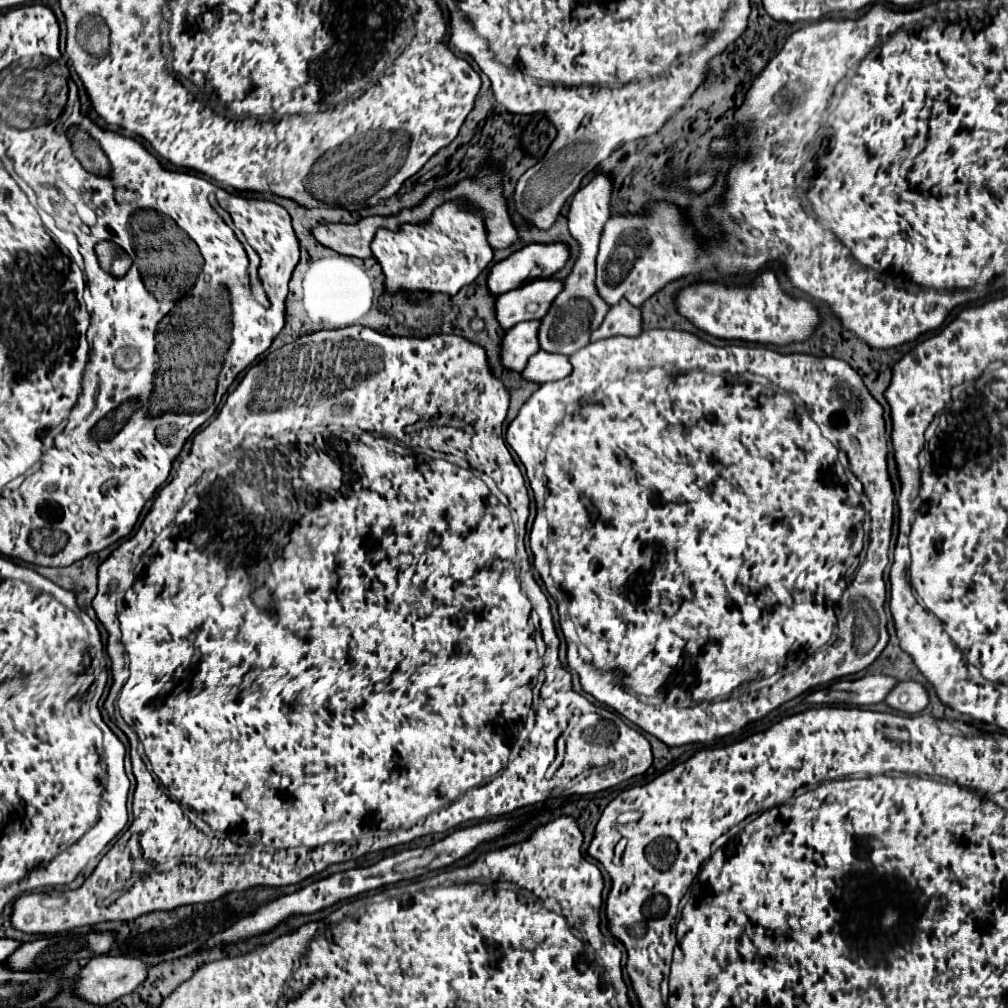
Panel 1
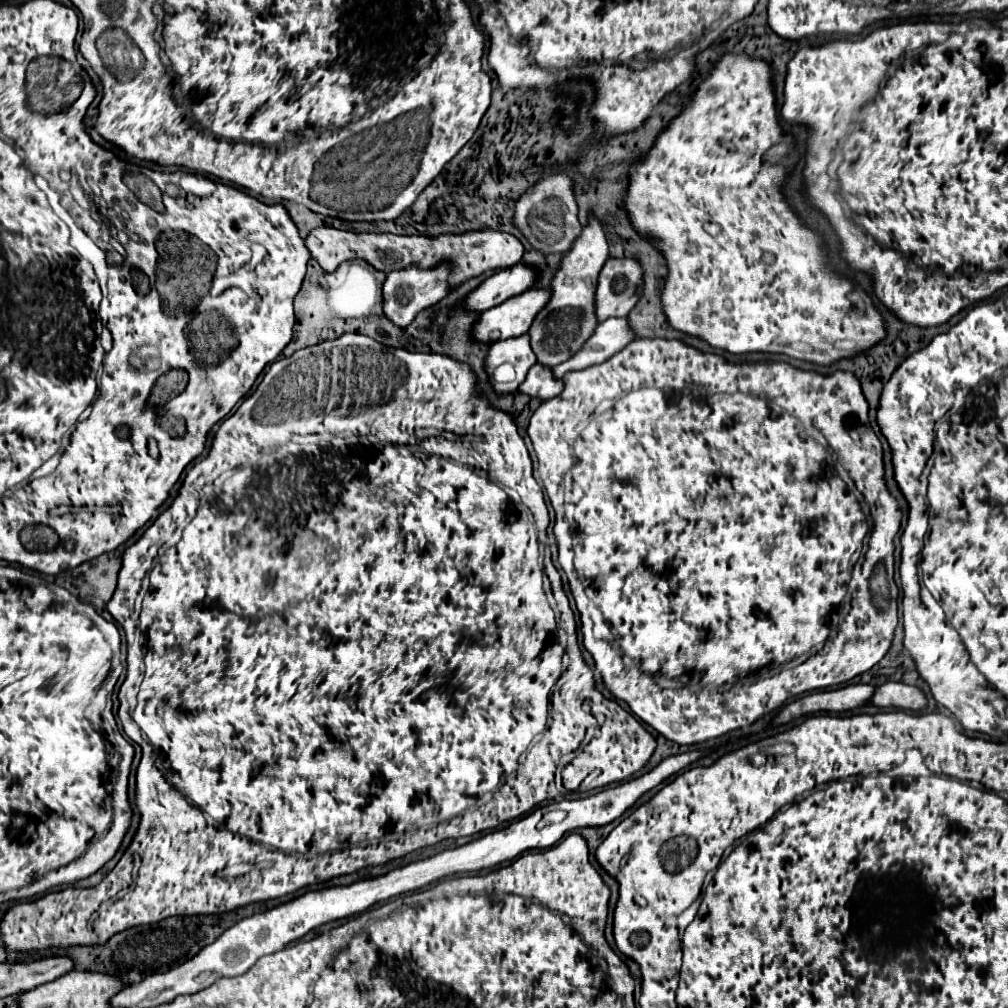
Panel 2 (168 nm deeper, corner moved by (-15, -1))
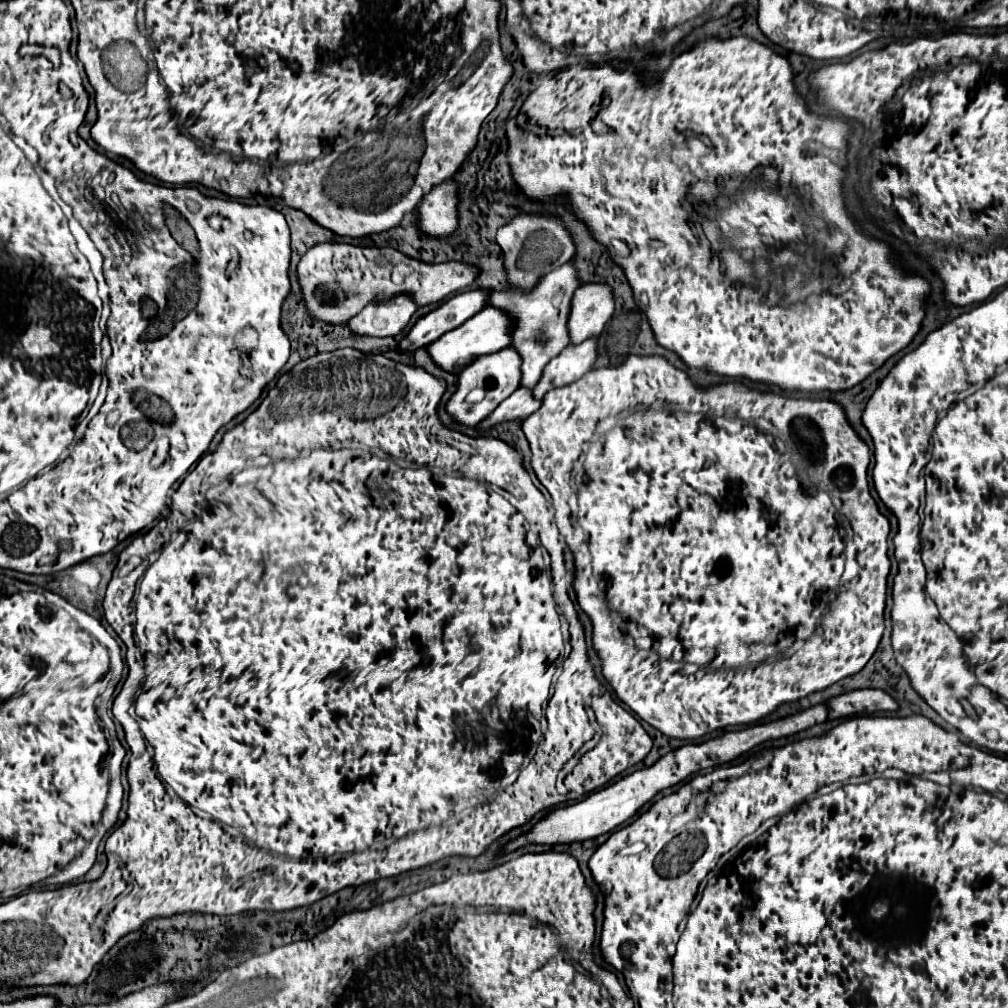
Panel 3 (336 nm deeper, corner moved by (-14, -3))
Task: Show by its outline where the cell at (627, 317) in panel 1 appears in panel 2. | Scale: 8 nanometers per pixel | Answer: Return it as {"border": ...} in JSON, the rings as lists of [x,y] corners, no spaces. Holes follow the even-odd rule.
{"border":[[[608,319],[594,329],[592,337],[582,345],[582,349],[576,355],[552,367],[552,375],[560,379],[570,371],[604,363],[614,353],[624,349],[624,345],[628,345],[630,341],[632,341],[632,333],[628,333],[628,325],[624,325],[624,319]]]}

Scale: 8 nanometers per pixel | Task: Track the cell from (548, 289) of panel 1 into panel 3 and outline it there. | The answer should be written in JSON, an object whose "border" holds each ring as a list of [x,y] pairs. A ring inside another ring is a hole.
{"border":[[[489,305],[483,311],[479,311],[477,315],[473,315],[471,319],[467,319],[463,325],[455,327],[453,331],[443,333],[427,349],[431,353],[431,359],[439,367],[443,367],[445,371],[461,371],[465,365],[469,365],[471,361],[475,361],[479,355],[495,353],[495,351],[511,345],[513,325],[515,325],[515,319],[511,319],[511,315],[507,315],[507,311],[503,313],[497,307],[491,307]]]}

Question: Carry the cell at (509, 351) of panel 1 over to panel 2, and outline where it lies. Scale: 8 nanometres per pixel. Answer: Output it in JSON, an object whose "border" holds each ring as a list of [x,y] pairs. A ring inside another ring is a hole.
{"border":[[[520,335],[514,339],[504,339],[498,343],[492,343],[486,357],[484,357],[484,369],[488,373],[488,377],[492,377],[494,369],[504,363],[510,361],[516,367],[516,379],[512,383],[494,383],[494,393],[496,395],[508,395],[514,393],[520,383],[524,381],[528,369],[536,363],[536,355],[532,353],[528,335]]]}

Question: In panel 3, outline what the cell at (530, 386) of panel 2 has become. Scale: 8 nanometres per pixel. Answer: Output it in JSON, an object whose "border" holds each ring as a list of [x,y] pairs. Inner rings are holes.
{"border":[[[519,387],[513,395],[509,395],[483,423],[479,423],[479,429],[489,429],[501,421],[513,421],[513,419],[527,419],[531,413],[535,413],[541,407],[539,399],[533,399],[529,387]]]}

